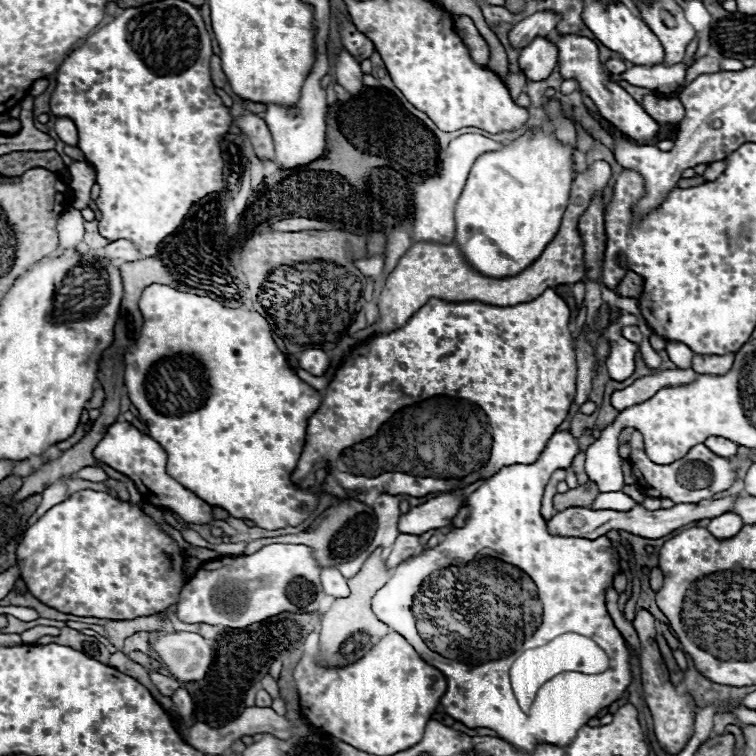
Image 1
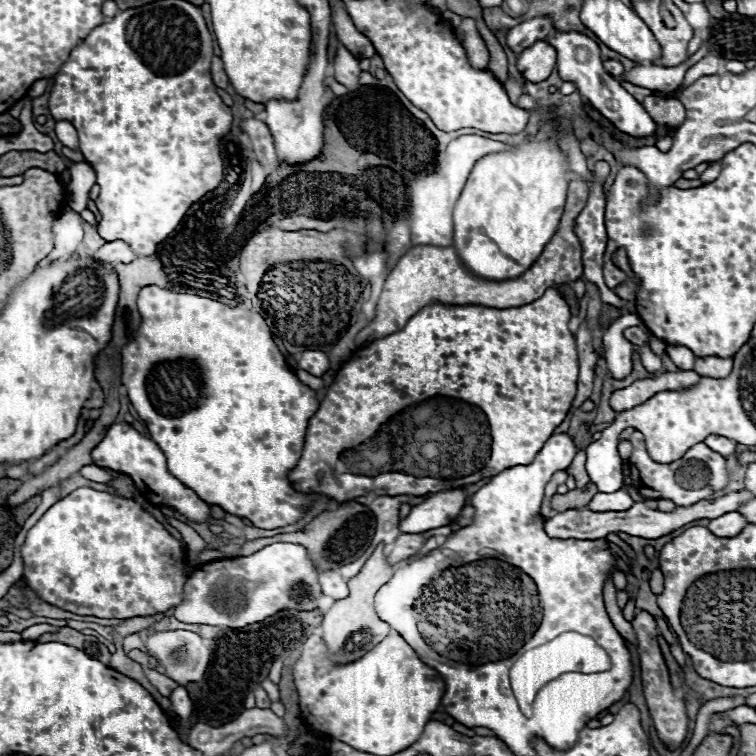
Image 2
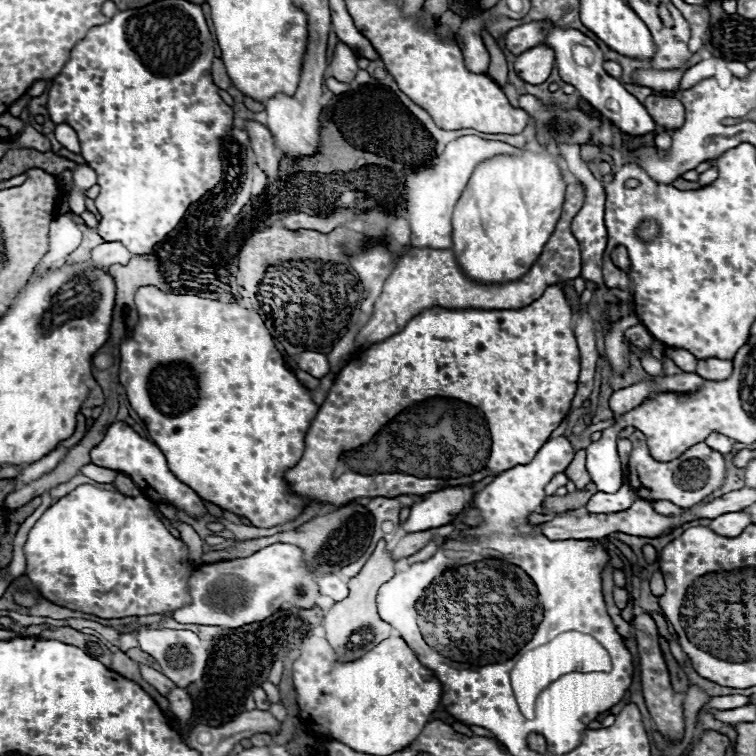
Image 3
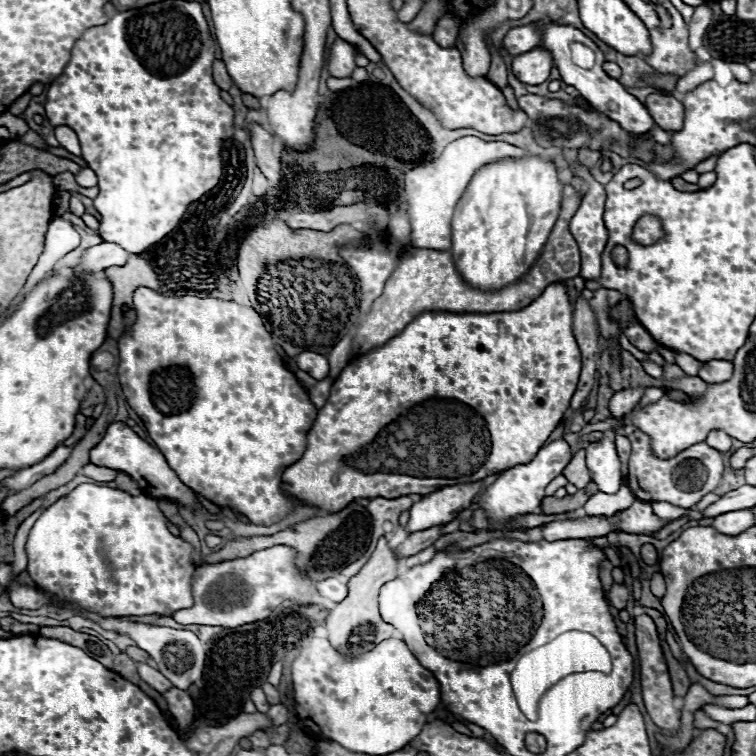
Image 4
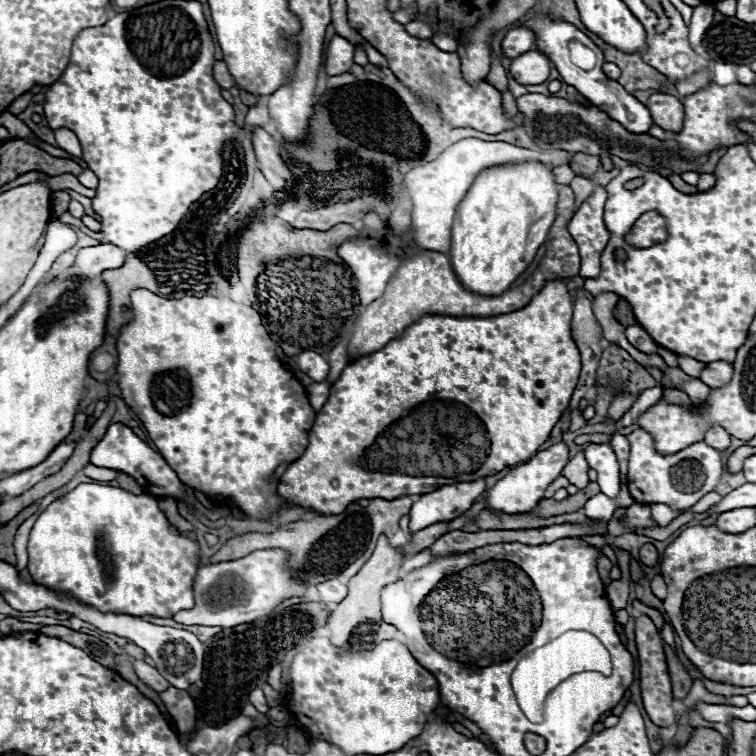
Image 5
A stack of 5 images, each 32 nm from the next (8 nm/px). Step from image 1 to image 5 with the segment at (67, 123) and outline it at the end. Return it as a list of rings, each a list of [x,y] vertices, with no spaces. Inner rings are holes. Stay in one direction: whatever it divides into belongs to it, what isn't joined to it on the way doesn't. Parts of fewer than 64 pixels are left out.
[[[60,128],[60,130],[54,132],[54,136],[56,136],[56,142],[58,142],[58,148],[66,150],[68,154],[72,154],[72,156],[76,156],[76,158],[82,156],[82,152],[80,152],[80,142],[78,142],[78,138],[76,138],[76,134],[74,134],[72,130]]]

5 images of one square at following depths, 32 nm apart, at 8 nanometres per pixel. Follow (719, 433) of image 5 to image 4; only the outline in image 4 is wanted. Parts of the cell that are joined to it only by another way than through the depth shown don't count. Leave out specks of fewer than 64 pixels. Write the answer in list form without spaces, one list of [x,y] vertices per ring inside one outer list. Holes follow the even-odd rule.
[[[710,430],[710,434],[706,436],[706,444],[716,448],[718,452],[726,452],[730,448],[730,444],[732,444],[732,438],[722,430]]]

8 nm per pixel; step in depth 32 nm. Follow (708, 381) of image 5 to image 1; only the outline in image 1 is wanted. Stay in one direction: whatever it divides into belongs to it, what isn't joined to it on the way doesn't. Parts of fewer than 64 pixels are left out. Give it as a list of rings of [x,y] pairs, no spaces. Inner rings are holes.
[[[694,354],[692,368],[698,374],[724,376],[724,374],[730,372],[732,362],[734,362],[734,354],[726,354],[726,356],[700,356],[700,354]]]

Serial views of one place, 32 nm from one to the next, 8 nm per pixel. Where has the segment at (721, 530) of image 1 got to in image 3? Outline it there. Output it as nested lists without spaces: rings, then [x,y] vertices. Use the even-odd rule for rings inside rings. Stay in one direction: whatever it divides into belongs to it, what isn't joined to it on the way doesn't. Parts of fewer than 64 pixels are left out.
[[[740,510],[740,512],[726,512],[718,518],[714,518],[710,528],[714,532],[720,532],[720,536],[738,536],[744,528],[748,528],[748,524],[754,524],[750,520],[750,514]]]

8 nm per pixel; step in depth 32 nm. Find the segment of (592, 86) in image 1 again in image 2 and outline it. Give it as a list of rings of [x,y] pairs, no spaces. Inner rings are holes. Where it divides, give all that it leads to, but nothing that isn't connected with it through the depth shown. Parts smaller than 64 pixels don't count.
[[[554,30],[554,34],[548,38],[548,44],[556,48],[556,54],[558,54],[558,60],[556,60],[556,66],[558,66],[558,72],[560,72],[560,78],[566,80],[566,82],[574,82],[580,96],[590,100],[590,104],[604,116],[608,118],[620,132],[626,132],[634,138],[644,138],[644,136],[650,136],[656,132],[656,122],[650,118],[650,114],[644,110],[644,106],[632,96],[628,94],[618,80],[614,80],[604,68],[602,68],[602,56],[600,56],[600,48],[594,40],[590,40],[588,36],[580,34],[580,32],[560,32],[560,30]],[[578,46],[584,46],[590,50],[592,58],[590,62],[586,64],[580,64],[576,62],[574,58],[574,48]]]

